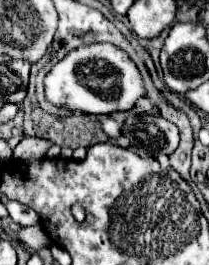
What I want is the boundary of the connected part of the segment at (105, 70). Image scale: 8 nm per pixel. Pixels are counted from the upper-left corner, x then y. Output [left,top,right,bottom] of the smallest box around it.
[44,43,146,115]

